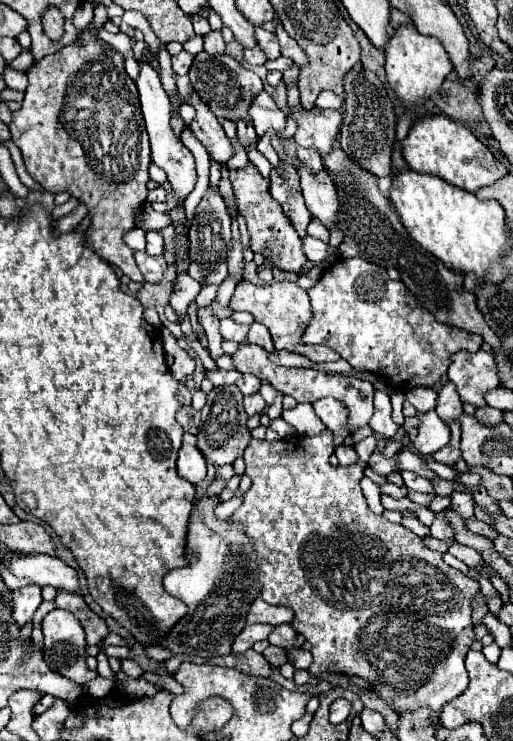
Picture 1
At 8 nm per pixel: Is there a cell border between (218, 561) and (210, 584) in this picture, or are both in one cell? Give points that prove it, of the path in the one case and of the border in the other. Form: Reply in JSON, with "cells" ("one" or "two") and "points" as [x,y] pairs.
{"cells":"one","points":[[214,573]]}

